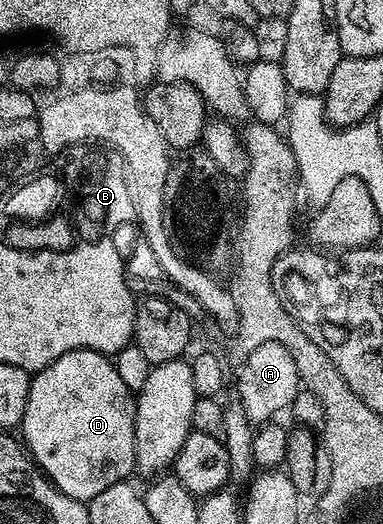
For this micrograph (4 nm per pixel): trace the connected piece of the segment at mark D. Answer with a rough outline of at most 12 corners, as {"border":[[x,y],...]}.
{"border":[[76,349],[36,370],[20,436],[88,503],[134,472],[135,394]]}

